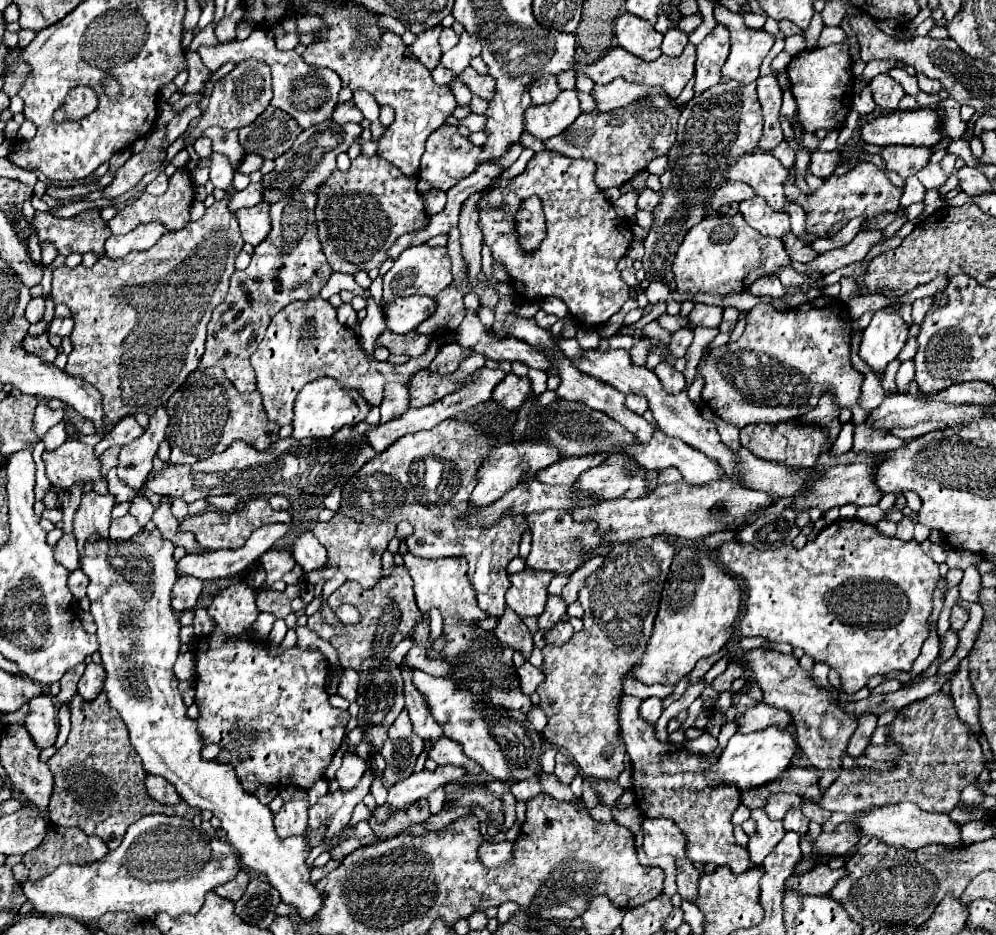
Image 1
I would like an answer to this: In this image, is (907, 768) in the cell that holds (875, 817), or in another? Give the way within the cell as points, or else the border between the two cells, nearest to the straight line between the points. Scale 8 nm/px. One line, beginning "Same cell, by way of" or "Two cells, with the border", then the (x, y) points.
Two cells, with the border (862, 813), (873, 807), (913, 802), (922, 810), (949, 814)

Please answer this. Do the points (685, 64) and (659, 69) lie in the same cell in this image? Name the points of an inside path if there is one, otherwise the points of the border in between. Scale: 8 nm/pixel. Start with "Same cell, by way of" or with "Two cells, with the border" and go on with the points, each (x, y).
Same cell, by way of (672, 69)

